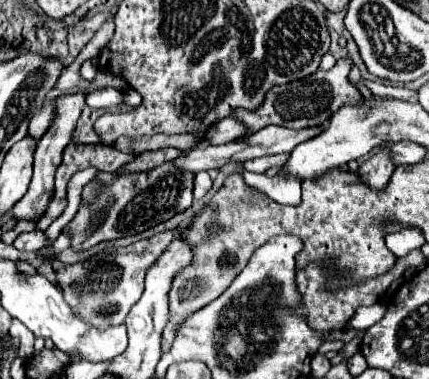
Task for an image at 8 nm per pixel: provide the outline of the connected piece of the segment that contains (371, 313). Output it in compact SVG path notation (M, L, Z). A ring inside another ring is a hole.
M374 303L372 307L360 307L352 319L346 323L346 329L354 327L354 329L368 329L374 323L378 323L382 317L386 315L386 305L384 303Z

